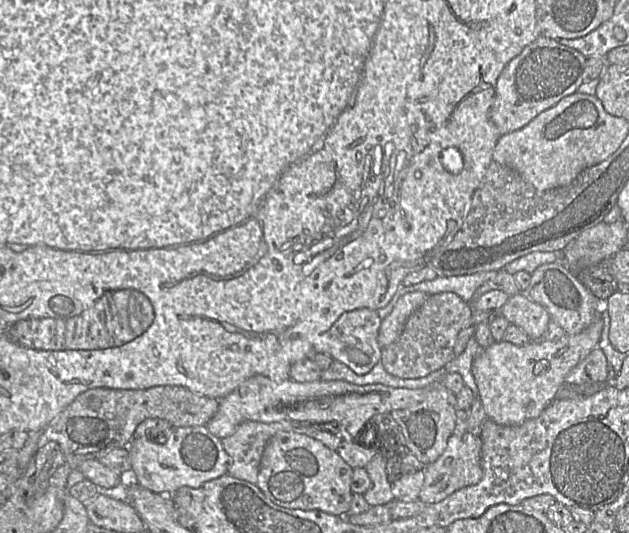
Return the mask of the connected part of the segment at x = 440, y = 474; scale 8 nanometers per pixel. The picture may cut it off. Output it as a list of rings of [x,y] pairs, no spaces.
[[[453,433],[440,457],[432,464],[423,466],[425,478],[419,500],[426,505],[438,503],[461,488],[479,483],[483,477],[481,451],[480,437],[470,433]]]

